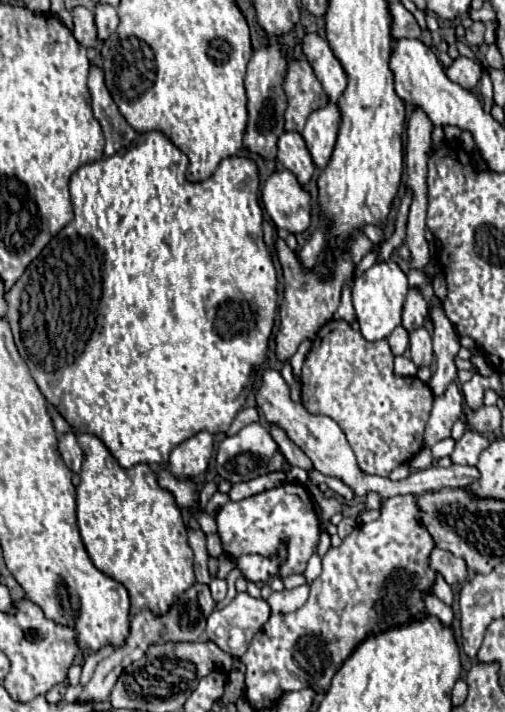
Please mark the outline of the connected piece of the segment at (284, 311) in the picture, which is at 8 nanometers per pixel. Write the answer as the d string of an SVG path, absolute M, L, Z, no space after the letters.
M279 237L275 239L275 251L277 251L277 257L279 257L283 273L285 273L285 295L279 305L279 331L275 335L275 345L277 345L275 353L277 353L279 361L287 363L305 339L315 339L317 331L327 321L333 319L333 313L339 307L341 287L343 287L345 279L351 277L351 273L353 273L353 263L351 263L351 255L347 251L343 251L333 265L333 279L323 283L315 273L301 269L295 253Z

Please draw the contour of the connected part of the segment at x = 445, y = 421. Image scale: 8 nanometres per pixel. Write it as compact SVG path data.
M447 385L447 391L443 395L435 395L433 399L433 411L429 415L429 421L425 425L425 445L431 447L441 439L447 439L451 435L453 423L461 417L463 413L463 395L459 387Z

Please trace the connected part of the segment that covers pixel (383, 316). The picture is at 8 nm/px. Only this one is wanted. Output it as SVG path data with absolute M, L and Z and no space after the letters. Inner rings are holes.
M379 261L375 267L363 271L353 283L353 309L359 321L361 335L367 341L385 339L397 325L401 325L401 311L407 297L407 275L395 261Z

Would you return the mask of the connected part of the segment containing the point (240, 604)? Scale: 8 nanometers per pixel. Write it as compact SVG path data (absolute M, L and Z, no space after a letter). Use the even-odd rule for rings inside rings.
M237 593L231 603L227 603L223 609L213 611L207 617L207 637L213 641L219 649L233 657L241 657L255 631L263 627L263 623L269 619L269 605L263 599L255 599L249 593ZM239 631L239 643L233 641L233 633Z

